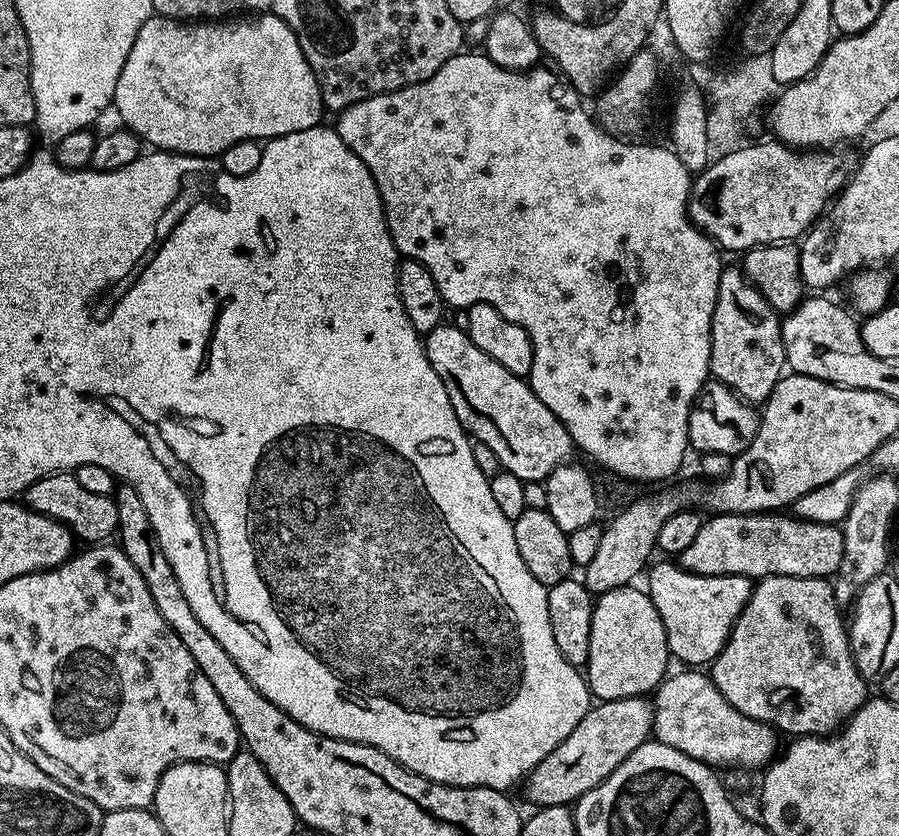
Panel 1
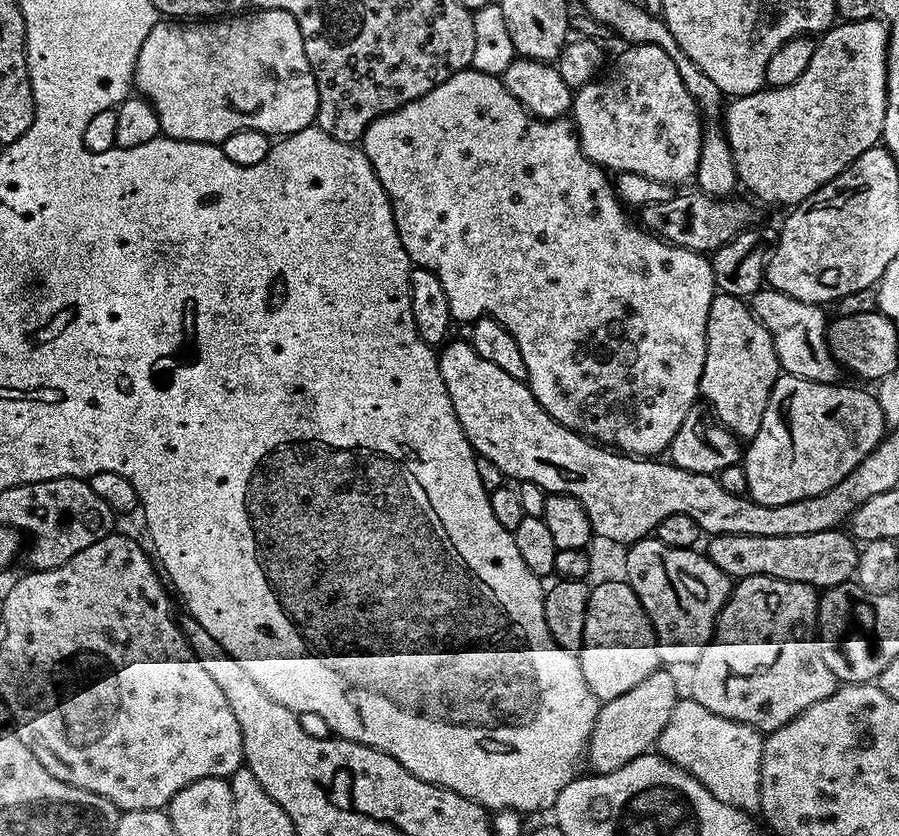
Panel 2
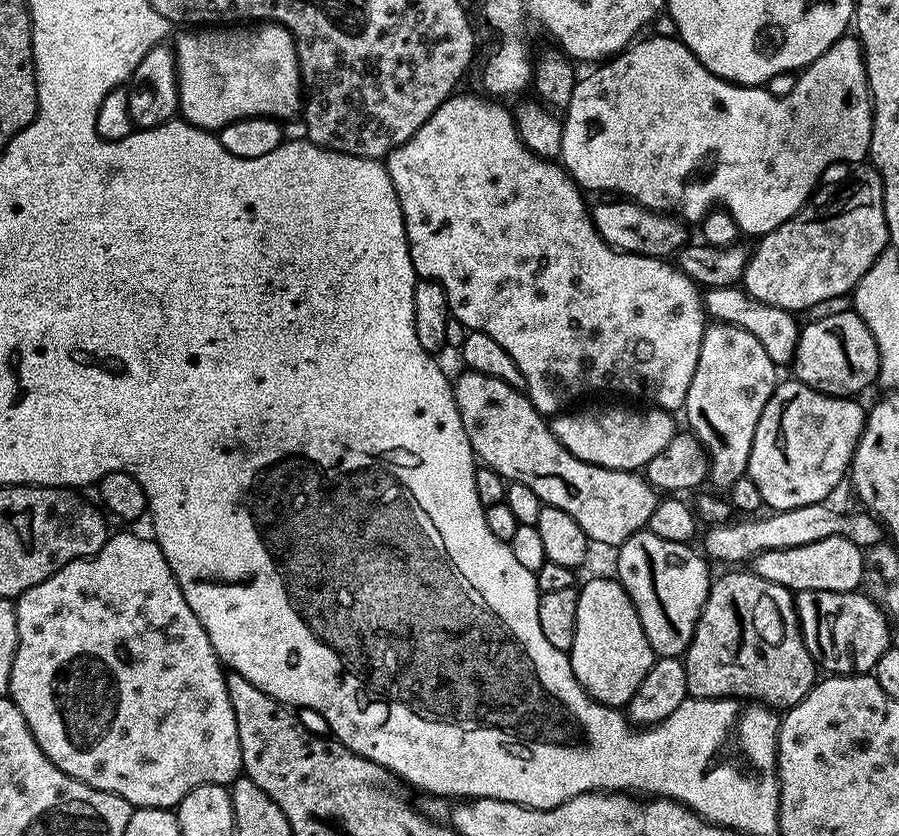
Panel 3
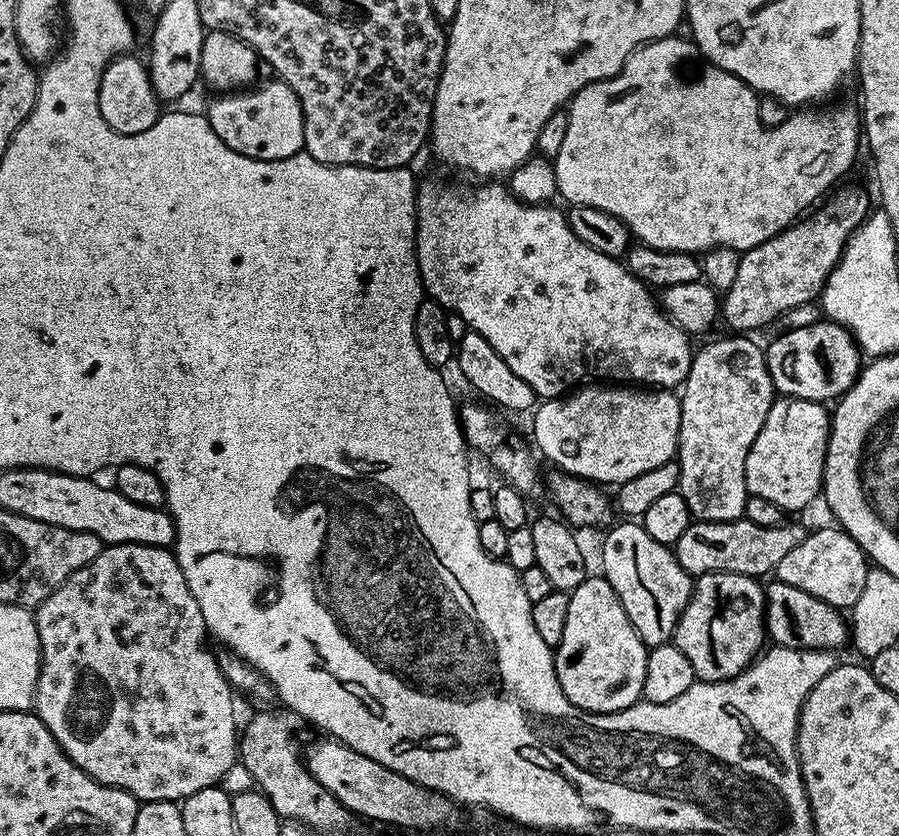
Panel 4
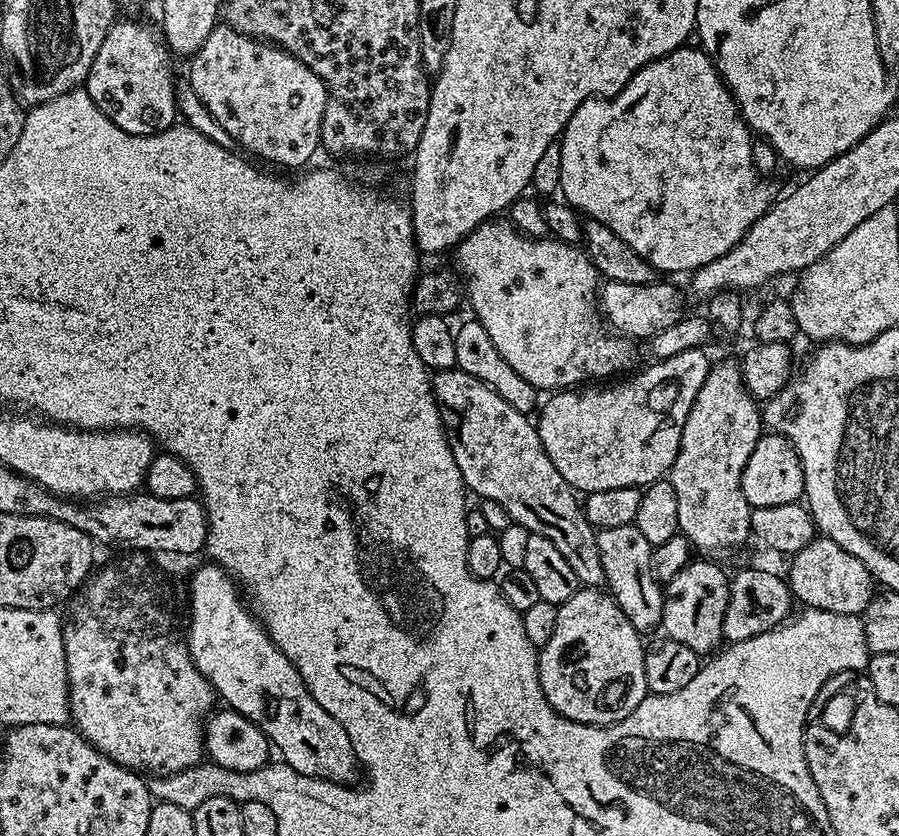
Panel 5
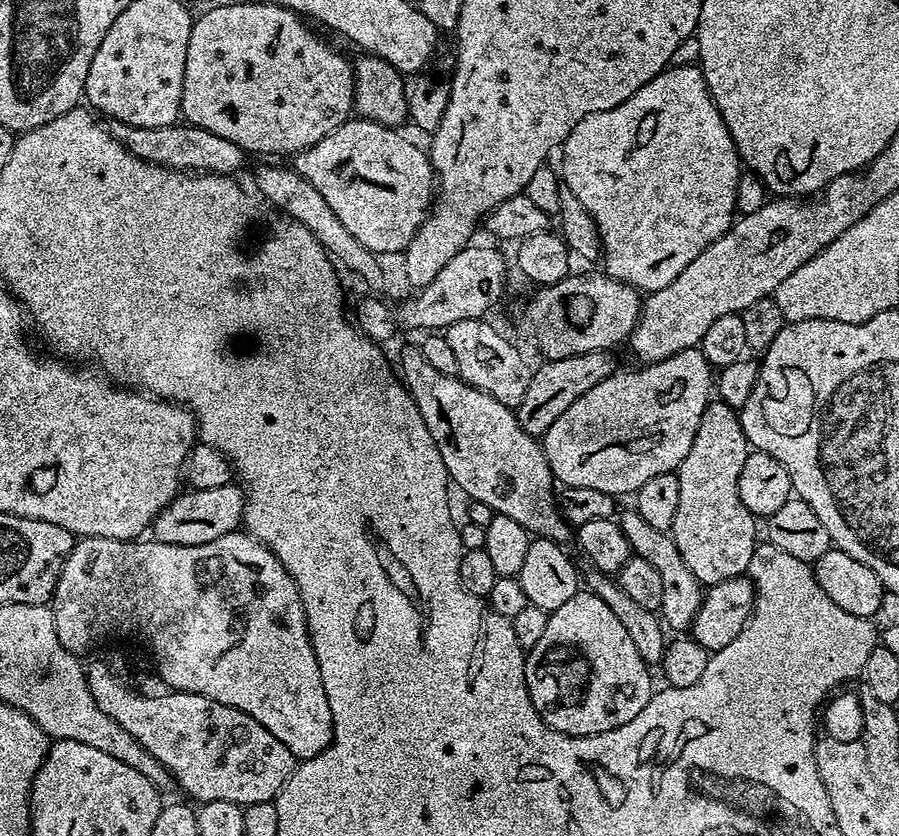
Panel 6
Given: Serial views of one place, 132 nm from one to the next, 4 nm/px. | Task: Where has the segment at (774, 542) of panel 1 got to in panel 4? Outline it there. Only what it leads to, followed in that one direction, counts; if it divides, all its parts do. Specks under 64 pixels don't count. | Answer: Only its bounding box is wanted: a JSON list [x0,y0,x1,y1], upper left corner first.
[774,526,870,610]

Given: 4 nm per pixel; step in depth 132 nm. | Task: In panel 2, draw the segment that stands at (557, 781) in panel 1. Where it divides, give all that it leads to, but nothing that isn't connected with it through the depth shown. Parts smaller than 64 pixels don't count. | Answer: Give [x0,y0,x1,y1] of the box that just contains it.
[586,670,678,773]

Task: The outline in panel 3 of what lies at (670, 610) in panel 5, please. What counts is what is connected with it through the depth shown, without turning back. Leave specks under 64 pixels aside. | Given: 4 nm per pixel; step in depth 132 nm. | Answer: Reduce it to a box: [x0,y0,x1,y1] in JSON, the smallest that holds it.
[682,570,818,710]

